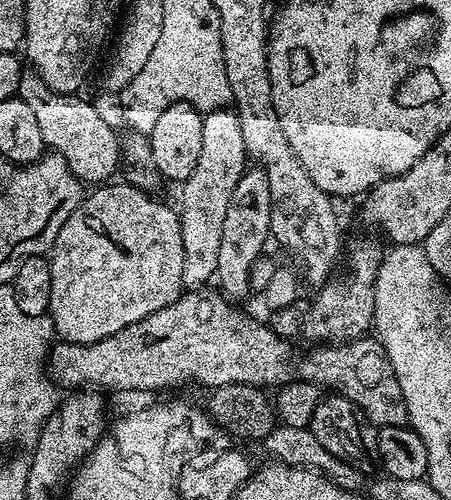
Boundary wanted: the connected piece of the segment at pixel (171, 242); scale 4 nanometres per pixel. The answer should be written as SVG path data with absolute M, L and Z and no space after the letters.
M109 181L104 185L97 185L93 191L84 196L75 213L63 221L63 229L59 229L59 237L55 237L53 250L48 256L51 269L51 305L48 316L53 321L54 332L67 343L94 343L103 337L111 337L111 333L119 333L119 329L127 329L127 325L135 325L135 321L143 321L151 313L163 309L174 303L183 294L183 233L181 232L181 216L165 203L160 203L148 191L141 191L138 187L124 181Z

